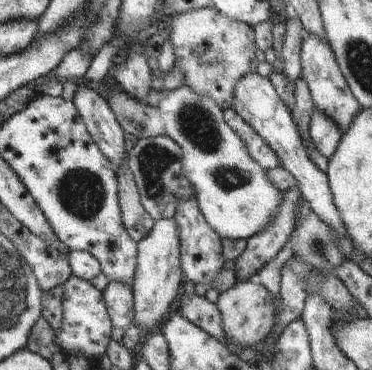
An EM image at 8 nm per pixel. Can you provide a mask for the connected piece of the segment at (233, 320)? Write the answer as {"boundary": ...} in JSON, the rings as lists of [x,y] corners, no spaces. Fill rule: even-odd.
{"boundary":[[[251,280],[237,282],[228,291],[220,292],[216,307],[222,313],[222,327],[226,337],[242,347],[254,347],[266,339],[271,333],[278,299],[262,285],[254,284]]]}

